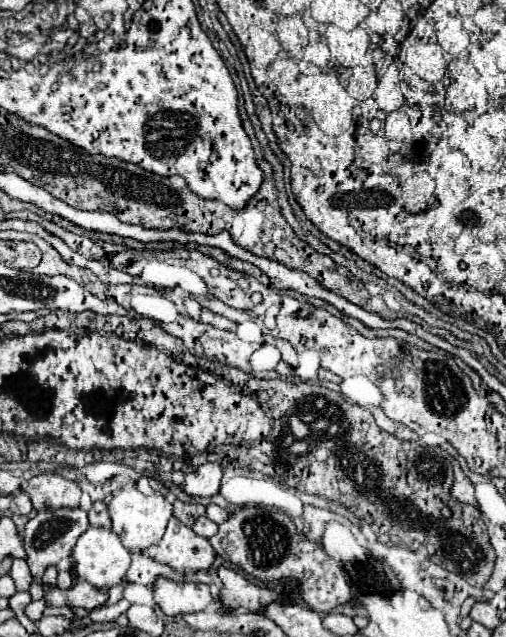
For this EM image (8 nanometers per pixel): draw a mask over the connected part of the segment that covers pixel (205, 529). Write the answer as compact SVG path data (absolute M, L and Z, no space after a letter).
M202 515L202 517L198 517L196 519L196 523L194 523L194 527L192 527L200 537L212 537L216 531L218 531L218 525L214 523L214 521L210 521L206 515Z

